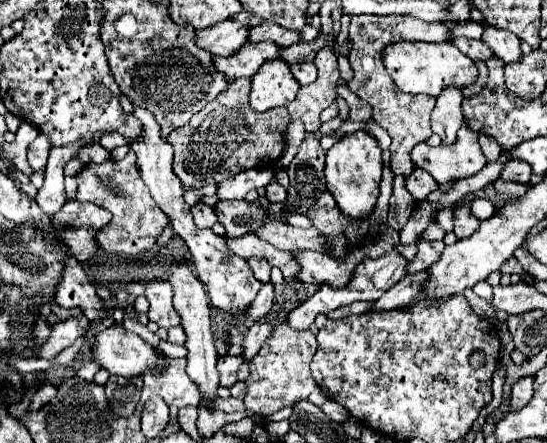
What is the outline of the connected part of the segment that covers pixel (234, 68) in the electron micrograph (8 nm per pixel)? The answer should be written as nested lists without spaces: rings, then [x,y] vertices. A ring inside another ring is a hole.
[[[272,41],[264,43],[248,43],[240,53],[232,57],[216,57],[216,67],[222,69],[222,73],[230,73],[232,79],[238,77],[254,77],[254,73],[260,69],[260,65],[268,59],[280,59],[280,47]]]

